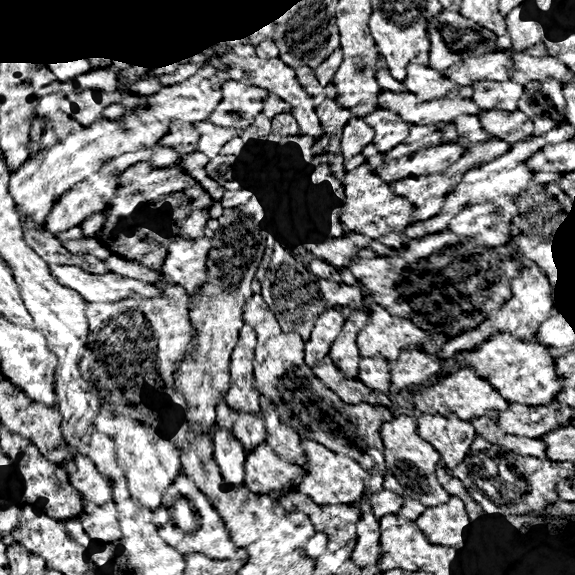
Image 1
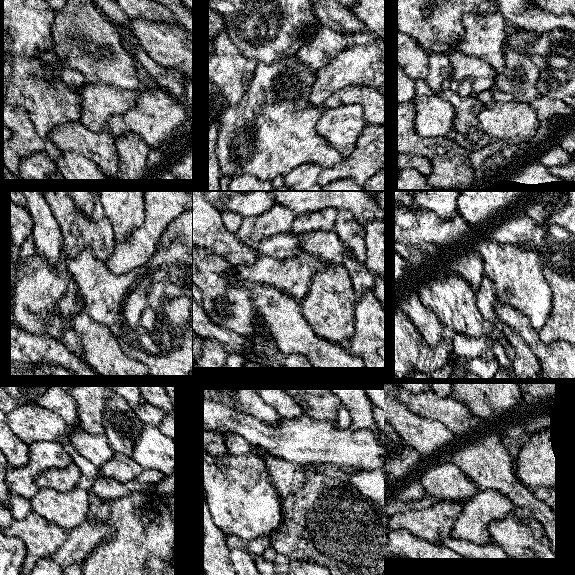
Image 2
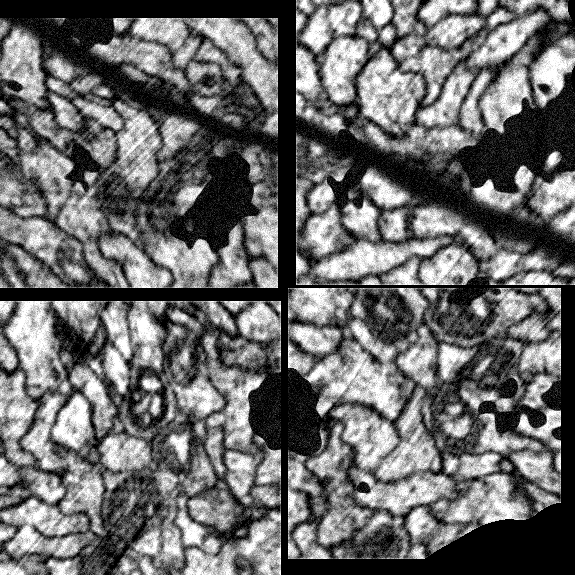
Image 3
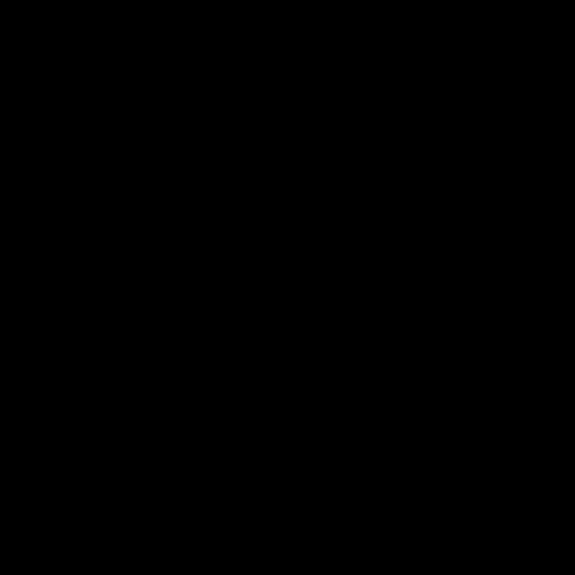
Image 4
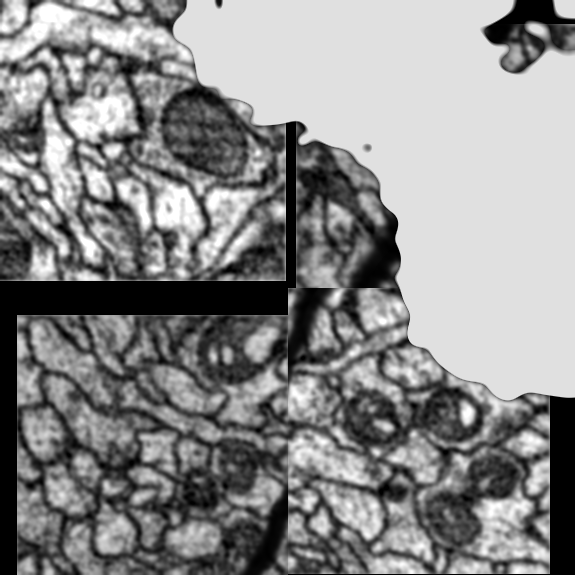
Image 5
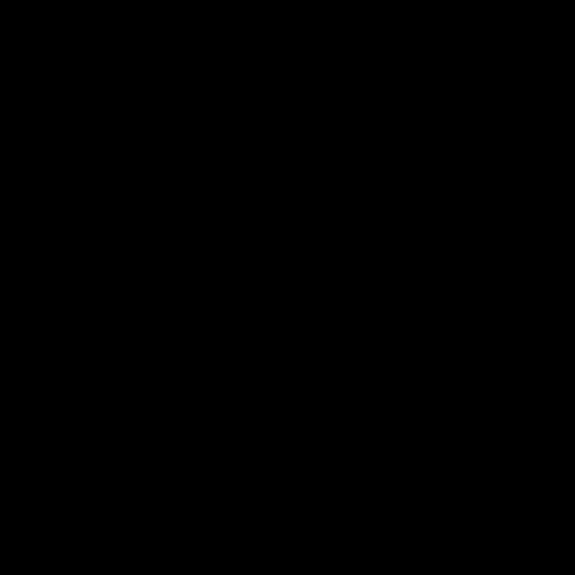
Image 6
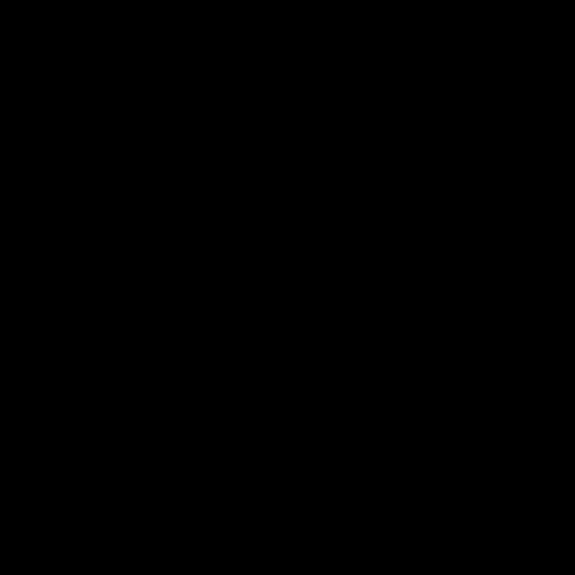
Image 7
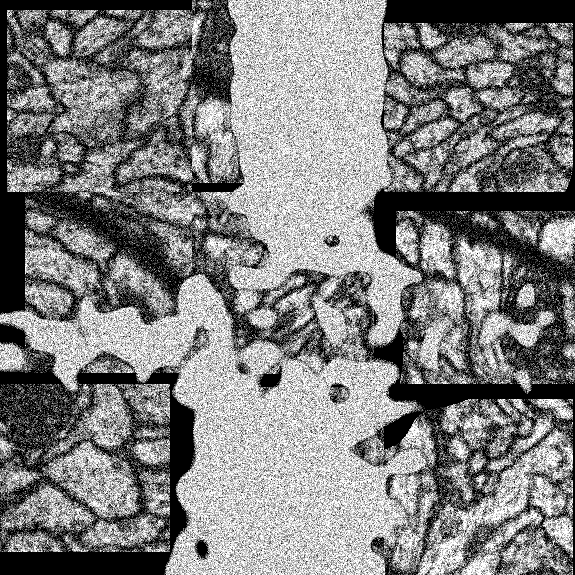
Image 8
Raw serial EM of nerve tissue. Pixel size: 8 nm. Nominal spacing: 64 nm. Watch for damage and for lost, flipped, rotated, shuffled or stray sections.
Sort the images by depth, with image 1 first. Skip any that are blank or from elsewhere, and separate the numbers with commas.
1, 8, 3, 5, 2

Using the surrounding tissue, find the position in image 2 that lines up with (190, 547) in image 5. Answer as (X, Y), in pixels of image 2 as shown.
(499, 131)

